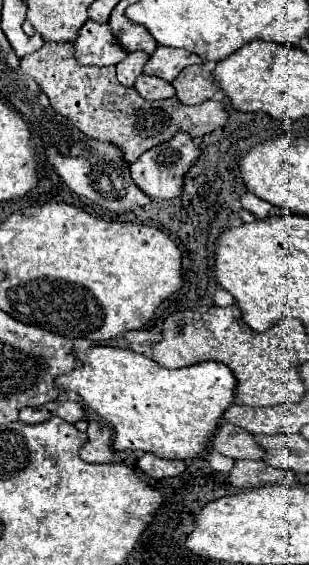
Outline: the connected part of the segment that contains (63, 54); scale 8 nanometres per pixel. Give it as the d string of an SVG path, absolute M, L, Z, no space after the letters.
M44 42L40 50L20 60L20 68L36 80L58 114L68 118L68 122L86 136L98 142L114 144L128 164L138 160L150 148L172 140L178 132L188 132L192 138L200 138L224 126L228 120L222 102L214 98L196 106L186 106L176 96L168 100L144 100L138 96L136 88L124 88L118 84L114 66L100 68L78 64L70 42Z

